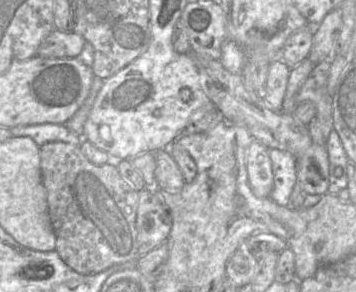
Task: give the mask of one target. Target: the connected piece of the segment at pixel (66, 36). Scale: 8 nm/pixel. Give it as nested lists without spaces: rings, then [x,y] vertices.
[[[54,28],[39,46],[37,55],[43,58],[76,58],[85,43],[86,40],[74,31]]]

